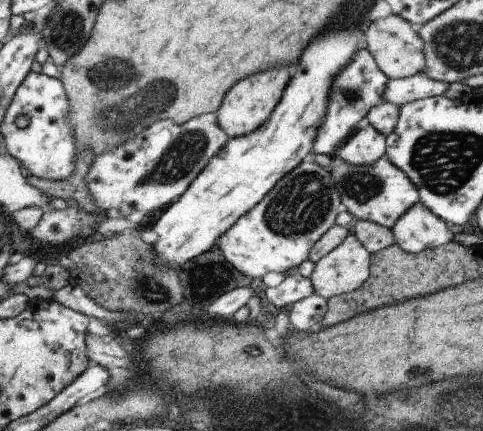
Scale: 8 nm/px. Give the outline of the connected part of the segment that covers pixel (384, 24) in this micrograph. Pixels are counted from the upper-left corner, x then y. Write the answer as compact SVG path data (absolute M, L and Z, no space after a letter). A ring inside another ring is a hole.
M389 14L385 18L375 18L365 28L363 38L364 48L374 58L375 65L389 80L411 77L422 73L425 68L425 56L423 56L423 40L419 38L416 27L395 14Z

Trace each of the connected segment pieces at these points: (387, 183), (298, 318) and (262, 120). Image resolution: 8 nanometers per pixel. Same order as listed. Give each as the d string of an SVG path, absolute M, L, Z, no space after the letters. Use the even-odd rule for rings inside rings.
M386 155L368 165L347 164L334 156L327 170L334 180L345 211L349 212L354 220L363 219L391 228L401 214L405 213L411 205L419 202L414 184L411 184L407 176L389 162Z
M313 292L310 297L296 302L289 311L293 328L301 332L313 332L319 330L319 318L325 314L326 299Z
M271 68L265 72L259 72L251 78L245 78L243 82L235 84L235 90L227 94L221 109L218 111L219 124L227 132L227 136L241 138L253 134L259 130L274 116L278 109L279 102L286 96L288 87L293 80L289 68Z

